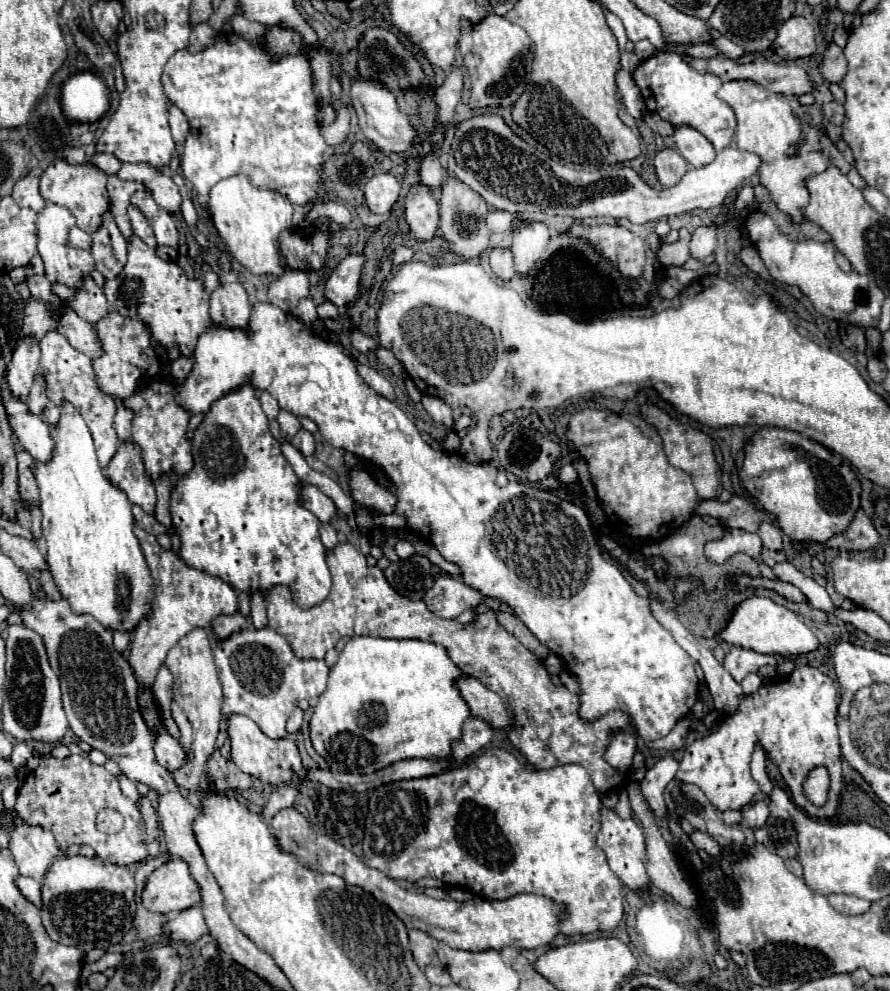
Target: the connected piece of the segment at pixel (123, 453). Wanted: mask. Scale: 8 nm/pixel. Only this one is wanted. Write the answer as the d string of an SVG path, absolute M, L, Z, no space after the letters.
M126 442L118 446L112 462L106 466L106 476L120 490L126 492L132 504L138 504L144 512L152 514L156 504L154 484L144 472L144 464L140 458L140 450L134 442Z

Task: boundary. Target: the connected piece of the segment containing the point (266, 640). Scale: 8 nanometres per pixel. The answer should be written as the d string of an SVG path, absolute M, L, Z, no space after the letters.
M244 628L228 638L218 638L214 646L214 662L216 668L222 676L222 690L224 690L224 704L222 704L222 722L220 728L228 730L228 718L232 714L244 714L252 718L260 730L270 736L270 738L284 738L286 736L286 720L290 712L296 708L296 702L302 698L318 698L326 690L326 680L328 680L328 666L324 660L314 660L314 658L298 658L288 644L288 640L278 634L272 628Z

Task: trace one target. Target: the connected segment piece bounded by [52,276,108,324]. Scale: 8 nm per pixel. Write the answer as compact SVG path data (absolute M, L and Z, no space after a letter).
M92 276L84 278L80 288L70 288L64 284L52 284L52 294L66 302L80 318L86 322L98 322L104 314L108 314L108 302L102 288L96 286Z

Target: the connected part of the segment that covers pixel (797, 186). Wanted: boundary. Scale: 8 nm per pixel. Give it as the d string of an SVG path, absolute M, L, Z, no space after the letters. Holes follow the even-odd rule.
M730 80L720 86L716 96L720 100L724 100L736 114L736 120L738 120L736 146L740 150L754 152L754 154L762 156L764 164L758 170L760 182L770 190L778 208L784 214L792 216L794 222L804 220L804 214L800 210L808 204L808 192L804 188L804 182L810 176L826 170L826 166L830 162L834 162L844 174L850 172L852 166L844 160L844 156L838 152L838 148L828 138L828 134L816 132L808 124L802 128L798 124L796 116L792 114L788 102L782 96L778 96L770 90L764 90L764 86L760 86L758 82ZM802 134L804 134L804 144L798 146Z

